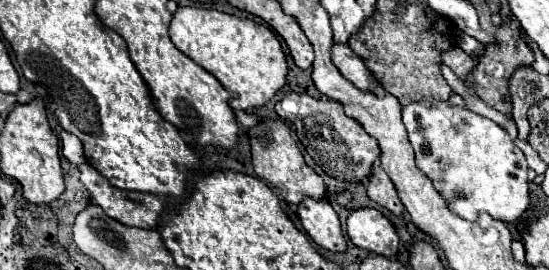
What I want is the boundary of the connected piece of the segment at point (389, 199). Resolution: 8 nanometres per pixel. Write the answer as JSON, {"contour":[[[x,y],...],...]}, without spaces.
{"contour":[[[378,162],[374,164],[374,172],[372,172],[370,182],[368,182],[368,198],[374,200],[376,204],[388,208],[394,216],[404,216],[404,214],[406,214],[406,208],[404,208],[404,204],[400,202],[398,192],[396,192],[396,188],[394,188],[392,180],[390,180],[388,174],[380,168]]]}

